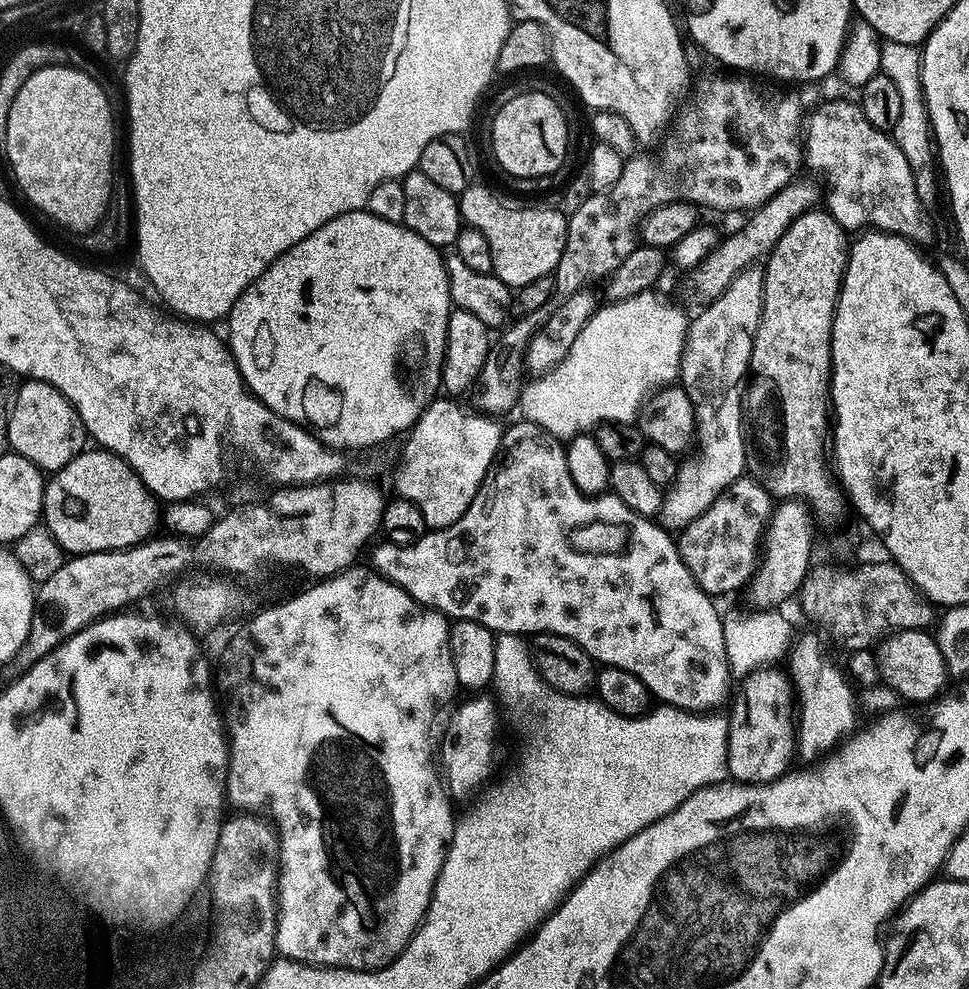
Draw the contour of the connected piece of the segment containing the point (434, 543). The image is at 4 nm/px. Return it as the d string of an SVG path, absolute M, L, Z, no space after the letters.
M520 418L517 424L503 429L500 438L500 451L497 452L492 467L489 468L486 478L480 483L480 489L474 494L470 506L454 522L445 528L437 528L424 533L424 537L405 548L397 544L380 542L372 552L371 567L385 579L391 580L406 594L410 594L425 608L432 608L435 612L451 618L453 621L473 620L482 626L501 632L517 634L535 634L537 632L553 632L573 640L579 648L586 650L597 665L618 667L630 674L636 675L648 688L657 701L665 705L682 708L689 712L703 713L712 710L715 704L724 700L728 690L730 671L727 662L726 642L724 641L722 612L715 608L713 597L703 592L696 580L690 574L686 562L682 562L680 550L675 539L672 540L667 531L659 523L653 522L647 516L640 516L630 506L626 506L617 496L611 494L597 494L588 496L578 486L574 486L574 478L570 478L570 470L566 466L565 445L561 437L552 436L542 426Z

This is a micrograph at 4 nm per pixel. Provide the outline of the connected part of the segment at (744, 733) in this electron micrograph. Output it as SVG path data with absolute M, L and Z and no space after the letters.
M776 666L759 667L743 679L744 708L730 712L728 721L728 775L737 784L771 784L787 773L791 756L796 750L796 730L790 722L792 684Z

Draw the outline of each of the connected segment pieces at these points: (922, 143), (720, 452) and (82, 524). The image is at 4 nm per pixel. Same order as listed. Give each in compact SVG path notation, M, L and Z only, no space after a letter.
M883 41L880 47L880 72L894 84L898 89L898 94L901 95L901 117L898 118L898 123L892 131L892 137L902 154L906 157L906 162L910 163L912 173L915 176L915 189L918 191L918 198L921 205L928 206L935 202L940 191L940 180L936 167L936 156L934 153L934 142L931 138L931 124L928 120L928 109L924 104L924 92L921 90L920 80L920 53L921 51L913 44Z
M753 266L738 273L723 294L704 306L700 317L689 323L678 380L695 408L695 435L698 442L700 438L700 457L690 461L688 468L681 467L676 480L667 489L658 517L665 529L683 530L735 480L745 475L750 452L746 447L746 420L741 405L740 408L736 405L736 387L740 383L743 385L749 375L754 337L760 328L763 309L764 269Z
M103 450L88 451L80 451L66 466L47 477L44 486L43 527L52 533L53 539L68 554L112 552L116 548L132 548L136 544L143 544L153 535L157 501L123 458Z

